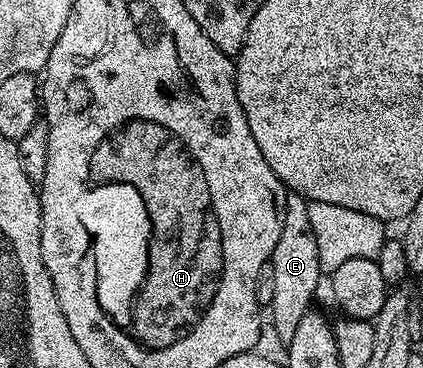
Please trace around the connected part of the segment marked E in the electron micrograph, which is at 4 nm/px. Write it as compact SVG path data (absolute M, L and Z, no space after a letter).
M288 194L285 220L282 223L281 236L274 248L270 262L273 271L273 303L268 307L275 333L282 344L292 341L303 315L310 310L313 293L323 276L320 267L320 255L317 253L317 241L310 226L306 202L296 194Z

